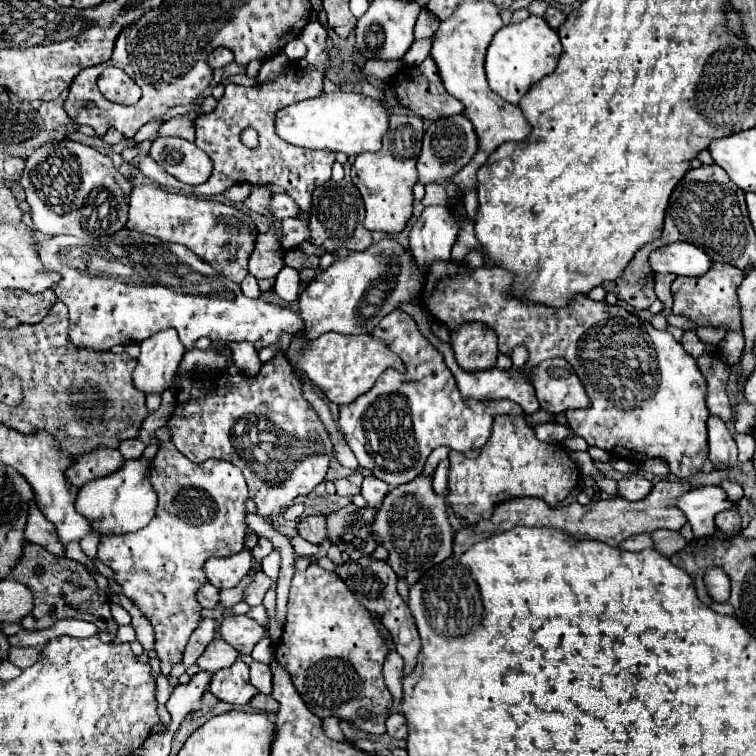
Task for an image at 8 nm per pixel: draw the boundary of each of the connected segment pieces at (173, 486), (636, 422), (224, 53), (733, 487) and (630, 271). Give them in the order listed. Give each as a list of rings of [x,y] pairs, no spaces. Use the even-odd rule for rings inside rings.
[[[170,441],[160,447],[158,455],[150,463],[150,483],[158,495],[158,507],[156,507],[154,519],[146,527],[134,533],[102,537],[100,547],[98,547],[98,559],[114,571],[116,583],[122,587],[122,593],[152,623],[154,635],[156,635],[154,649],[160,657],[160,673],[168,677],[172,671],[172,665],[182,661],[182,653],[190,635],[204,621],[202,607],[196,599],[196,593],[208,581],[204,573],[206,559],[230,557],[244,549],[244,535],[246,535],[246,527],[244,527],[246,505],[244,503],[248,499],[248,487],[246,487],[242,471],[230,465],[228,461],[212,459],[200,465],[192,463]]]
[[[454,261],[434,263],[430,273],[426,275],[426,283],[422,289],[422,303],[428,311],[448,325],[448,329],[456,329],[462,323],[480,321],[492,327],[498,335],[500,353],[510,355],[516,345],[524,345],[530,351],[526,367],[536,367],[544,359],[564,357],[572,363],[574,371],[582,379],[586,393],[592,401],[588,409],[570,409],[566,411],[566,419],[570,429],[582,437],[588,445],[604,449],[612,455],[624,457],[628,461],[646,461],[646,459],[662,459],[668,463],[668,469],[678,479],[688,479],[698,473],[702,463],[708,459],[708,431],[706,431],[706,379],[700,373],[694,357],[686,353],[680,343],[668,333],[654,329],[648,321],[638,319],[628,313],[620,305],[606,305],[604,301],[596,303],[586,295],[576,295],[566,307],[554,309],[540,303],[524,301],[522,297],[514,297],[510,293],[514,285],[514,275],[504,271],[502,267],[468,267]]]
[[[220,47],[220,49],[212,51],[212,53],[210,53],[210,59],[208,59],[208,63],[210,63],[212,69],[226,67],[226,65],[232,63],[232,61],[234,61],[234,53],[232,53],[230,49],[226,49],[226,47]]]
[[[724,479],[724,481],[720,483],[720,487],[730,495],[730,499],[736,499],[736,501],[742,499],[742,487],[740,487],[736,481],[728,481],[728,479]]]
[[[648,243],[634,255],[634,259],[628,263],[628,267],[618,279],[602,283],[606,293],[614,293],[618,299],[626,301],[636,309],[650,307],[656,301],[656,293],[654,293],[654,271],[648,265],[648,255],[656,247],[660,245]]]

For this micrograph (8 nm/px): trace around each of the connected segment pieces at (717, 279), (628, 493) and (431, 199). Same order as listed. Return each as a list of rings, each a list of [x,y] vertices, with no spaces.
[[[712,263],[712,267],[700,277],[676,277],[672,283],[674,315],[686,315],[696,325],[728,325],[730,331],[740,331],[740,305],[738,305],[738,285],[742,281],[740,271],[734,265]]]
[[[626,475],[624,479],[618,481],[618,489],[620,489],[620,497],[630,499],[630,501],[638,501],[650,493],[652,481],[648,481],[642,475]]]
[[[428,184],[425,186],[425,195],[422,199],[422,203],[424,206],[431,206],[431,205],[447,205],[447,194],[446,190],[436,184]]]

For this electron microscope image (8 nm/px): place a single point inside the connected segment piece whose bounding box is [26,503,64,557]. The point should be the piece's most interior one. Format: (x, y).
(38, 530)

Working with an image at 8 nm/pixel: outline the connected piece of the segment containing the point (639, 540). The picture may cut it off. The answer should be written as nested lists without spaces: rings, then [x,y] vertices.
[[[640,533],[636,537],[628,537],[622,545],[618,545],[620,549],[626,549],[626,551],[642,551],[646,547],[650,547],[650,535],[648,533]]]

